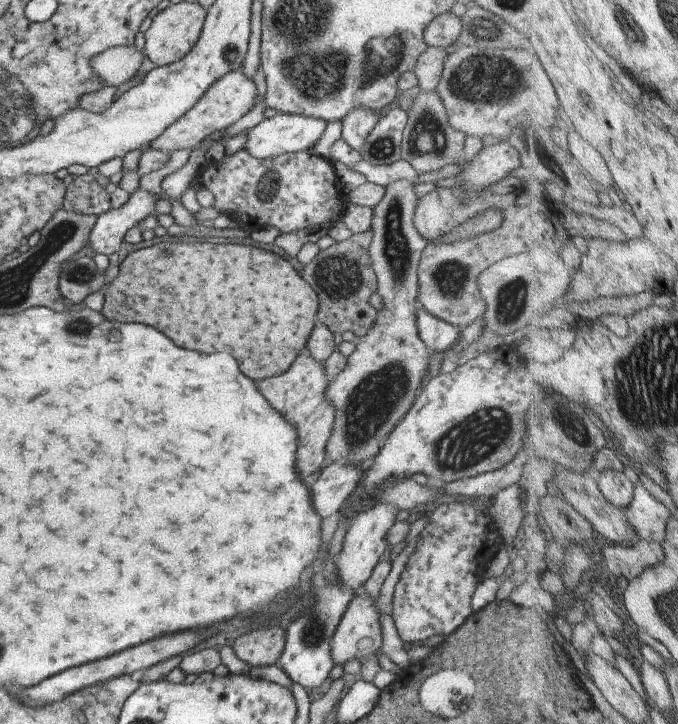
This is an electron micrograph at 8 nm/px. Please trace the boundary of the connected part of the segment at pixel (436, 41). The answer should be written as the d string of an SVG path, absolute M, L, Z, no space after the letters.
M450 12L438 15L423 30L422 38L426 47L445 49L457 42L463 26L459 17Z

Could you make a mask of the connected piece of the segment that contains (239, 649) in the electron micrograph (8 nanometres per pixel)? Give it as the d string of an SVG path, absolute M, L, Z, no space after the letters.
M265 626L237 636L231 647L241 662L259 667L277 664L284 642L284 633L279 626Z

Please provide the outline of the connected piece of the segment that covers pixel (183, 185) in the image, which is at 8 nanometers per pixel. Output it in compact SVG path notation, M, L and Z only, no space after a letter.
M203 146L195 147L187 162L174 173L166 176L160 183L160 188L175 201L189 187L190 181L198 175L202 163L205 162L204 154L207 148Z

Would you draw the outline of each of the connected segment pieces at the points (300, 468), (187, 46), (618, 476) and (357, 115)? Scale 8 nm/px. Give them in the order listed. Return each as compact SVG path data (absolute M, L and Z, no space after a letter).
M302 352L293 360L286 372L267 380L259 380L255 384L255 388L261 390L267 404L271 404L287 423L294 425L299 438L299 448L295 452L295 470L299 472L299 476L303 476L303 480L326 464L324 447L334 420L334 409L322 394L329 380L325 379L320 364L313 361L307 352Z
M179 2L171 4L165 10L161 10L151 20L151 25L147 28L145 34L145 44L142 53L155 64L156 67L163 67L185 57L185 54L195 45L199 39L206 12L197 3Z
M605 470L601 472L597 475L597 484L607 501L615 507L627 509L633 502L635 484L622 471Z
M366 107L353 108L341 119L341 139L358 152L366 135L380 118L376 111Z

